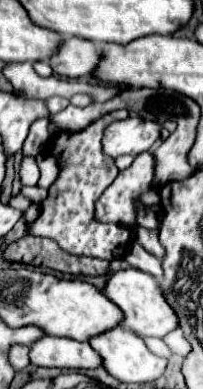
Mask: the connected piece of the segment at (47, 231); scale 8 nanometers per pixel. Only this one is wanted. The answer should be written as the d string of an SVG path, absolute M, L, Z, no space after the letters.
M112 111L104 115L102 119L94 121L88 125L84 131L78 133L66 133L62 131L56 139L50 141L50 153L58 159L60 163L60 175L52 183L48 197L42 203L40 217L28 225L28 231L32 235L42 235L54 239L60 249L72 255L88 255L88 257L98 257L98 259L120 259L130 243L132 231L124 225L114 225L114 223L98 223L94 219L94 203L102 195L102 191L116 179L118 167L114 165L114 159L108 157L102 151L102 135L104 129L112 121L126 119L128 111Z

